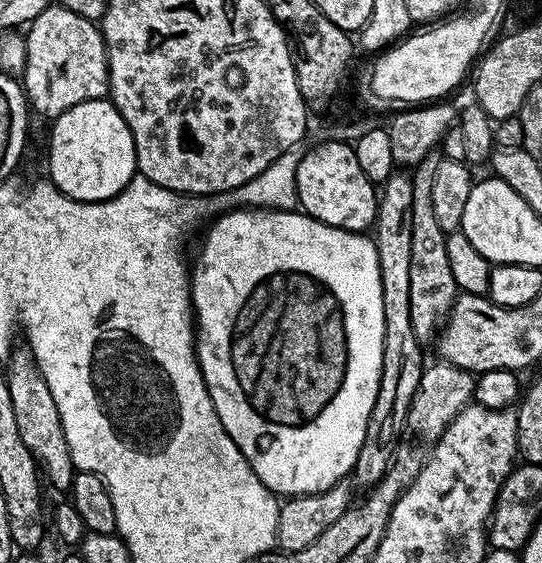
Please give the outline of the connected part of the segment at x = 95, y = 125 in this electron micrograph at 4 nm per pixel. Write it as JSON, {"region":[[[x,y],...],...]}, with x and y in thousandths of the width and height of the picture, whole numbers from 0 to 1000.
{"region":[[[201,176],[148,181],[133,195],[98,208],[94,220],[89,318],[125,352],[155,359],[205,355],[251,309],[247,247]]]}

